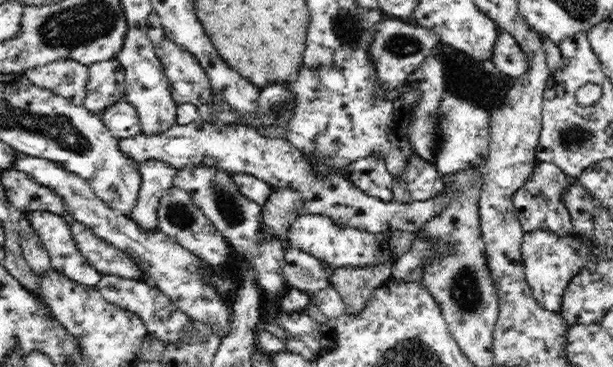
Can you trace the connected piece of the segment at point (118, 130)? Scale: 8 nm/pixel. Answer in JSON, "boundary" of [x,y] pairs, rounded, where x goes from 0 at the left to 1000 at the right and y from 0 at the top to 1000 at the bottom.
{"boundary":[[[204,272],[183,283],[163,319],[178,360],[194,381],[223,371],[230,360],[232,338],[223,302]]]}

